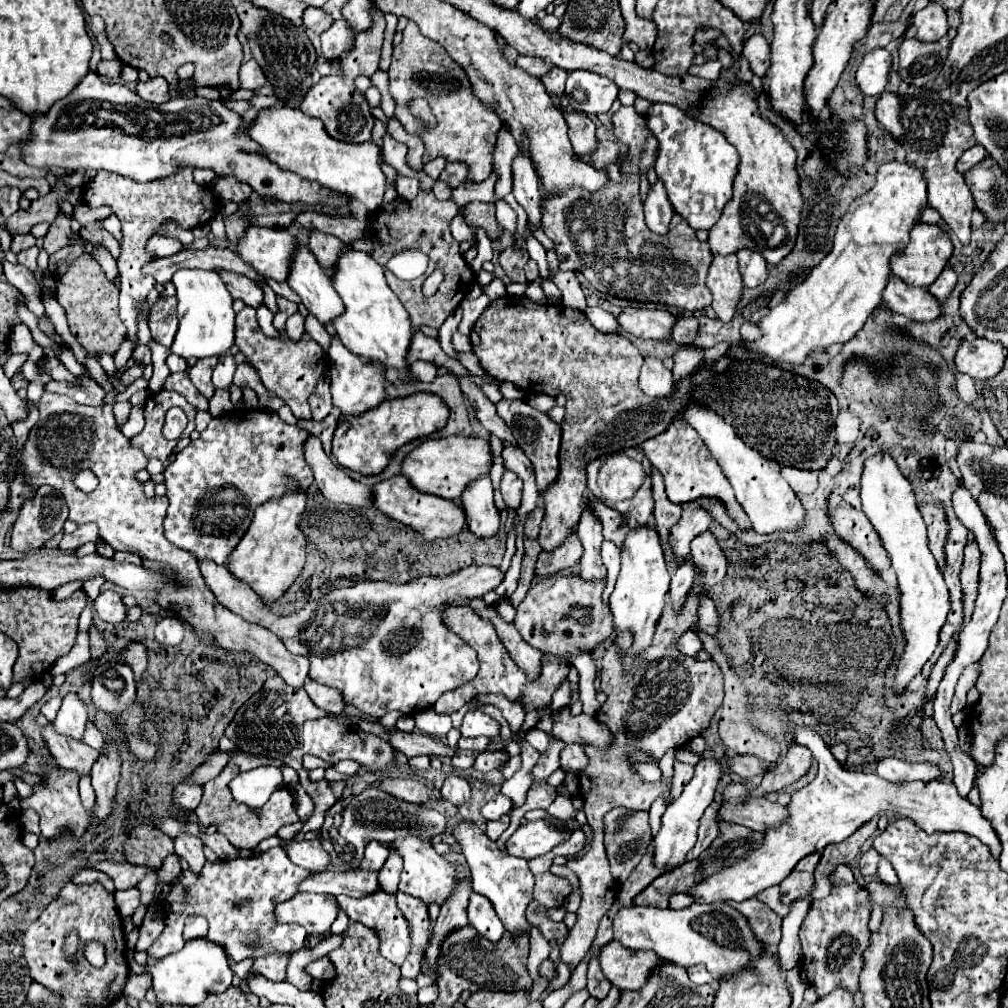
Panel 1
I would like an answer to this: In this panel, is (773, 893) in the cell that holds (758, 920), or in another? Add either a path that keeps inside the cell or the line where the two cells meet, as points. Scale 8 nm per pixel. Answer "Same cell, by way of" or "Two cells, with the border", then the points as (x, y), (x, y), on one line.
Two cells, with the border (756, 897), (765, 905), (768, 905), (782, 920)

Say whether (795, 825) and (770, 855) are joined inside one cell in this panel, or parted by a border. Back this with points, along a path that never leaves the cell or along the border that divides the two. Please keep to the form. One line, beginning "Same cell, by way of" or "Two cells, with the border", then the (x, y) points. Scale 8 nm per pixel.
Same cell, by way of (781, 852)

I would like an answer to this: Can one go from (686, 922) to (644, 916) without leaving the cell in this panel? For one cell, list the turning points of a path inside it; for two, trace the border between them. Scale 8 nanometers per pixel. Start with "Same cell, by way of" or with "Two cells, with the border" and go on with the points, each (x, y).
Same cell, by way of (663, 929)

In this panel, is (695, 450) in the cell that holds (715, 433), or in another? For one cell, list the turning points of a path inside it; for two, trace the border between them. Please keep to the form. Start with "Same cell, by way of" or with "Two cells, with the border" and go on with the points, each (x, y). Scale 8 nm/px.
Two cells, with the border (683, 415), (685, 421), (697, 431), (699, 437), (703, 439), (709, 451), (713, 454), (713, 457), (717, 459), (726, 477)

